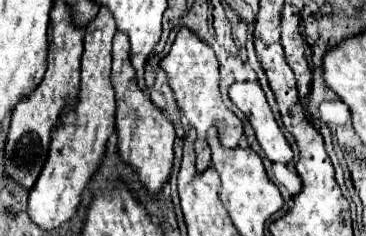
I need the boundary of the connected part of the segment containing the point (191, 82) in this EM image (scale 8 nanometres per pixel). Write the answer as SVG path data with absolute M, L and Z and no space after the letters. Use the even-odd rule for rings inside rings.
M180 27L174 45L172 45L170 53L162 59L160 67L166 71L166 75L170 79L170 87L176 95L178 105L184 109L184 115L188 117L190 125L198 131L198 139L196 139L198 169L206 169L210 163L210 147L206 143L208 127L216 125L222 145L228 145L228 147L236 147L242 133L244 133L242 121L224 105L224 101L220 97L220 91L218 91L218 81L220 81L218 67L220 67L220 63L214 55L212 47L208 47L204 41L200 41L188 27Z

